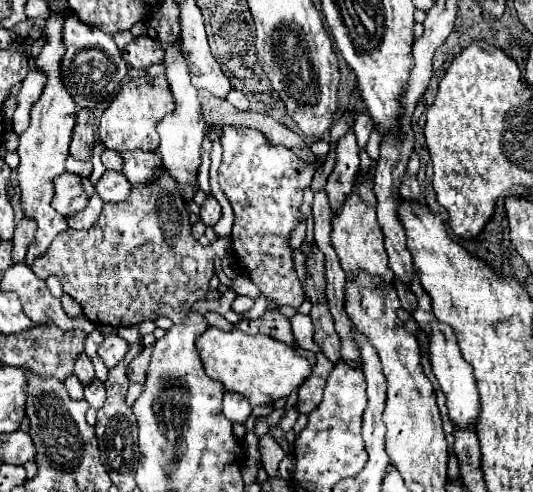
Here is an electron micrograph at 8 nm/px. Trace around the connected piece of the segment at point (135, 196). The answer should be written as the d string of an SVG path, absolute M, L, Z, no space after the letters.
M162 169L158 183L134 185L126 201L106 203L100 219L90 229L66 229L58 233L48 251L36 257L32 271L40 279L56 275L64 293L82 305L86 319L94 325L132 327L148 319L156 321L158 317L168 317L174 323L182 323L188 309L196 301L204 299L210 289L208 283L214 275L214 251L212 247L202 247L192 237L188 211L176 189L176 181L172 181L170 175Z

